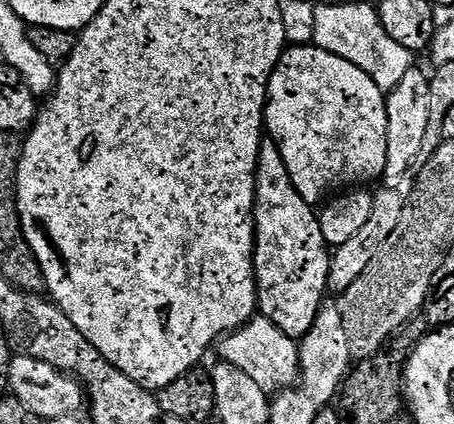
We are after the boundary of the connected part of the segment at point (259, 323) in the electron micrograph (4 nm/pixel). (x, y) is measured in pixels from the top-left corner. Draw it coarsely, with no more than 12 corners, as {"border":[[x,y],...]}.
{"border":[[253,318],[219,341],[272,394],[301,379],[300,350],[273,320]]}

